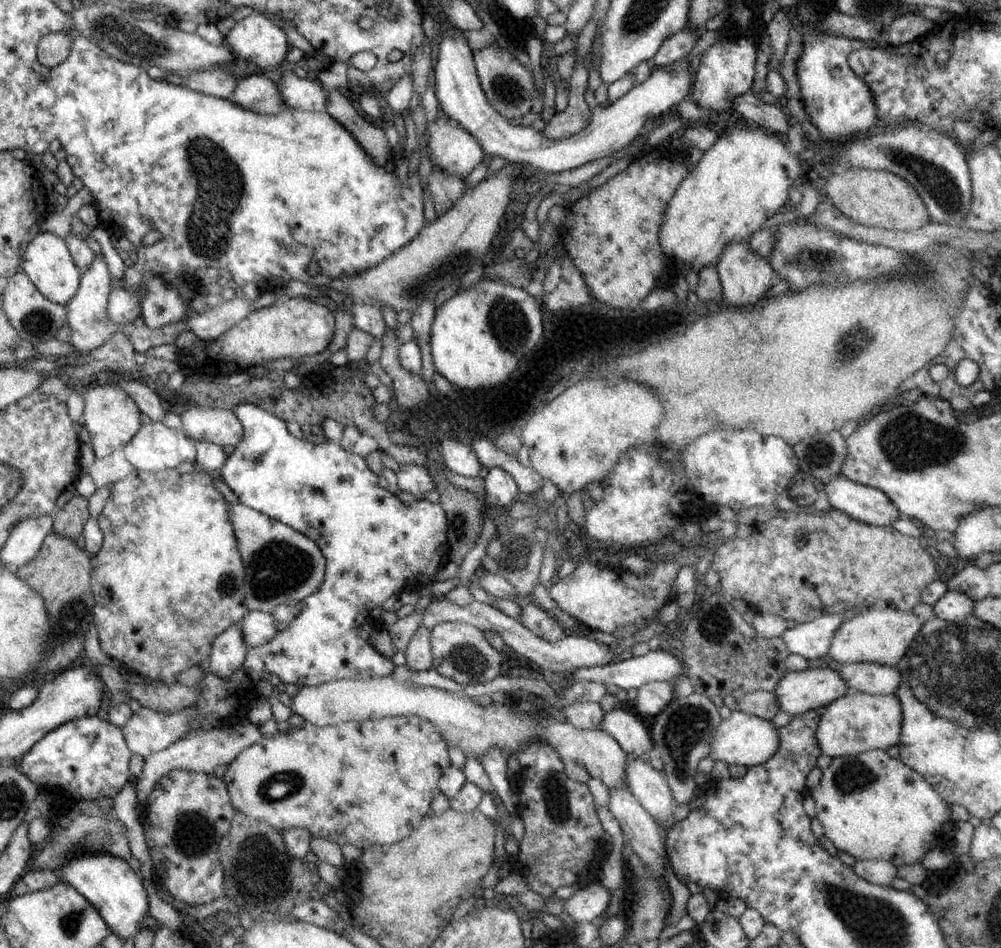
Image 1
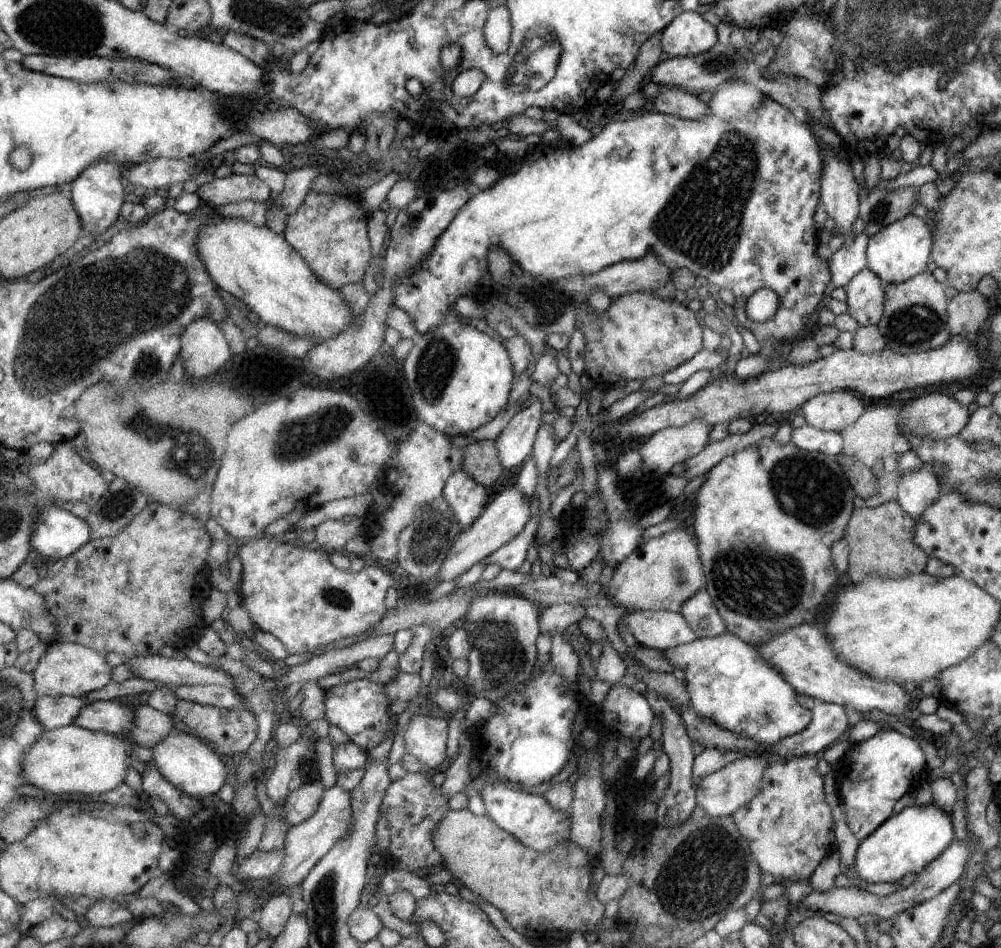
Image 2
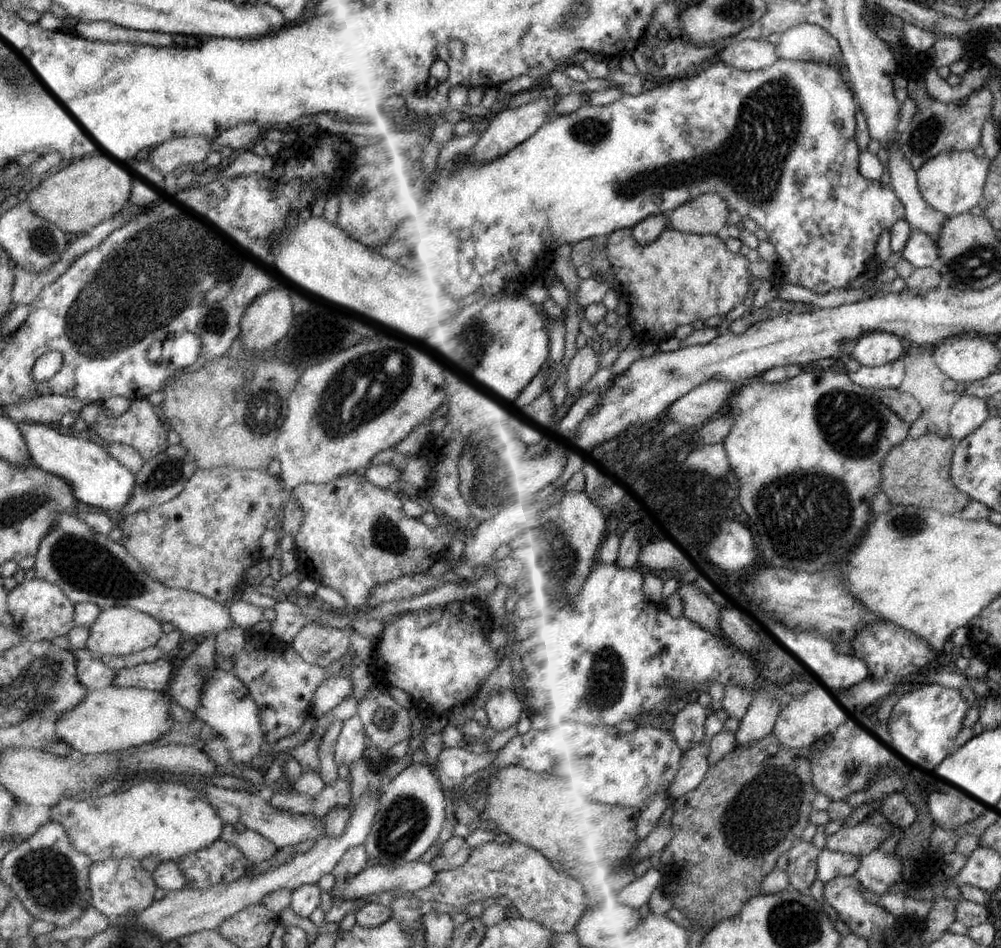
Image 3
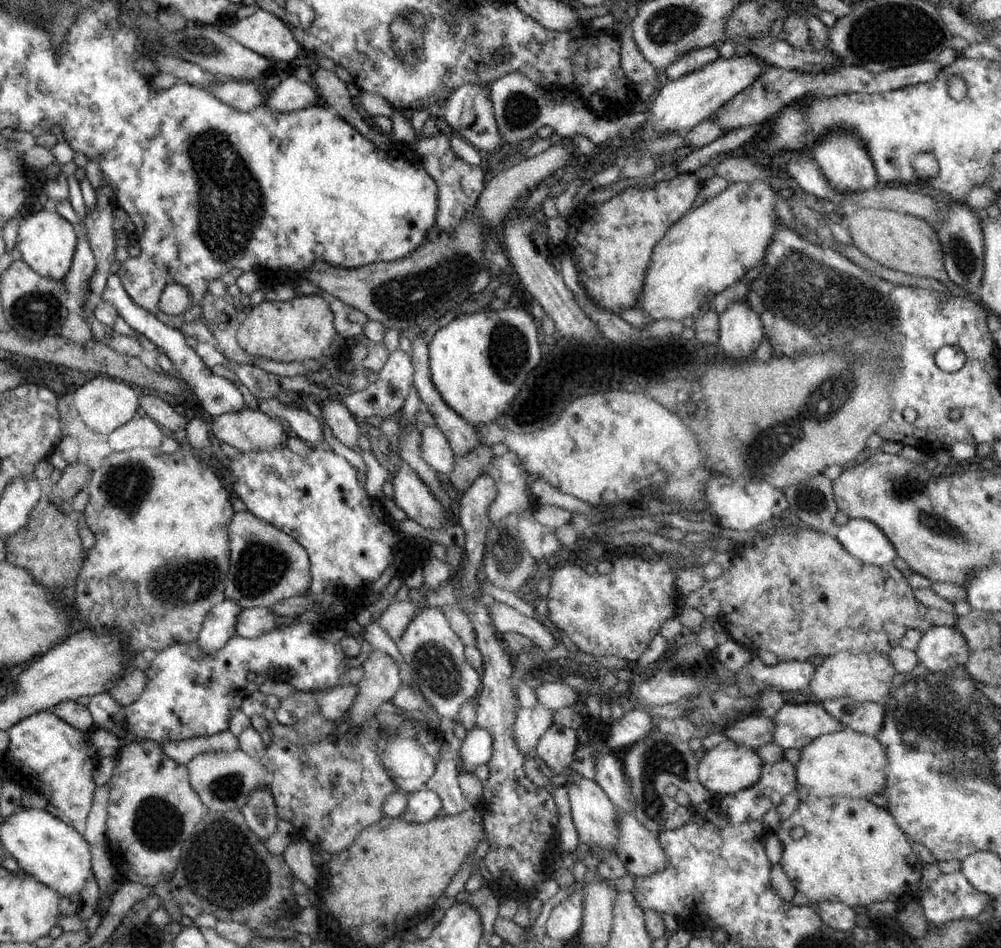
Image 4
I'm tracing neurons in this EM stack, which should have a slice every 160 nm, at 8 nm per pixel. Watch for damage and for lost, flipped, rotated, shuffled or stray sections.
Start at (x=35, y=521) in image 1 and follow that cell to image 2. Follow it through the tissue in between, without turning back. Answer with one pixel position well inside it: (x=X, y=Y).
(x=918, y=489)

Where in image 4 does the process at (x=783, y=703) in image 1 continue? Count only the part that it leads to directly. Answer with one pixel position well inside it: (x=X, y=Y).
(x=796, y=725)

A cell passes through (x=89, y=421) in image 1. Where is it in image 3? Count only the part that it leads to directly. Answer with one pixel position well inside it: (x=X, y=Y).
(x=876, y=350)

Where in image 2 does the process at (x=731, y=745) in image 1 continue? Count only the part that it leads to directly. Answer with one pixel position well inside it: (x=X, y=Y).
(x=186, y=761)

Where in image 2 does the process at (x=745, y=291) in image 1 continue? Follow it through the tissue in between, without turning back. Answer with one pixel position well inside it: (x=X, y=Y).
(x=205, y=350)

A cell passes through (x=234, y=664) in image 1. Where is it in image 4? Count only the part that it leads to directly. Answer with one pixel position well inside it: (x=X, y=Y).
(x=219, y=625)

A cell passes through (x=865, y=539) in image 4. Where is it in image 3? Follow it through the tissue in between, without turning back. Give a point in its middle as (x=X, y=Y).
(x=96, y=477)

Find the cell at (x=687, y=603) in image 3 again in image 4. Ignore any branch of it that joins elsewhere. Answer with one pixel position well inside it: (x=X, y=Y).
(x=260, y=812)

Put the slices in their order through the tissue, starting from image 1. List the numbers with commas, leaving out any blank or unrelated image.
1, 4, 2, 3

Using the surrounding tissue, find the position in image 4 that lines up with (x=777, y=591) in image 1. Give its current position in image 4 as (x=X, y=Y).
(x=756, y=622)

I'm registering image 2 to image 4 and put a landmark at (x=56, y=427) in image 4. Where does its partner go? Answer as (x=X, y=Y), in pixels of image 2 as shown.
(x=885, y=436)

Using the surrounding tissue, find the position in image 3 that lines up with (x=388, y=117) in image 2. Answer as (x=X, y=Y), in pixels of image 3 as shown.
(x=433, y=64)

